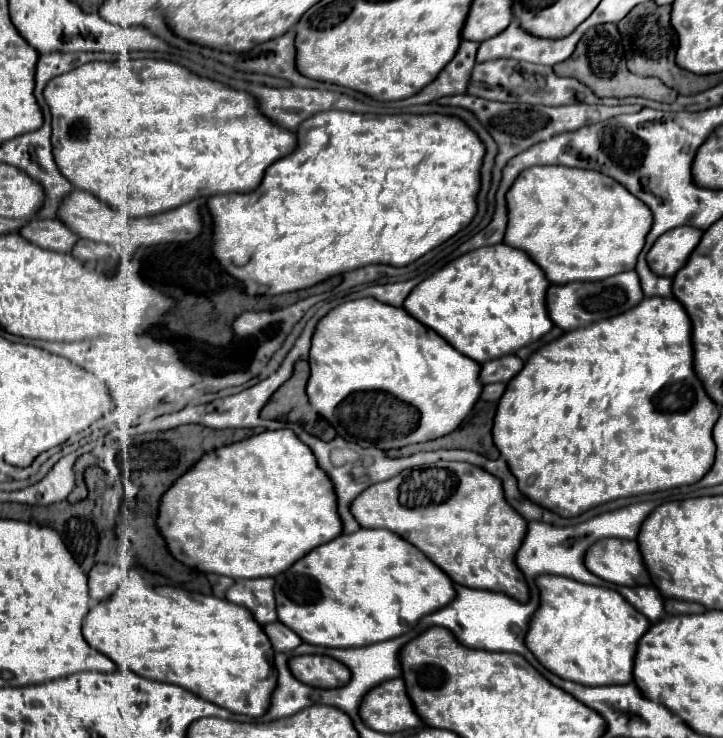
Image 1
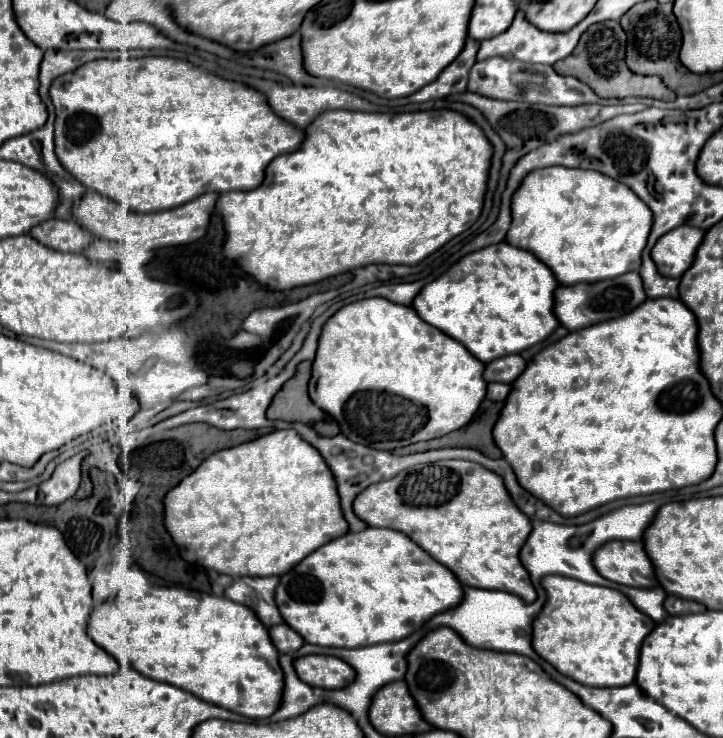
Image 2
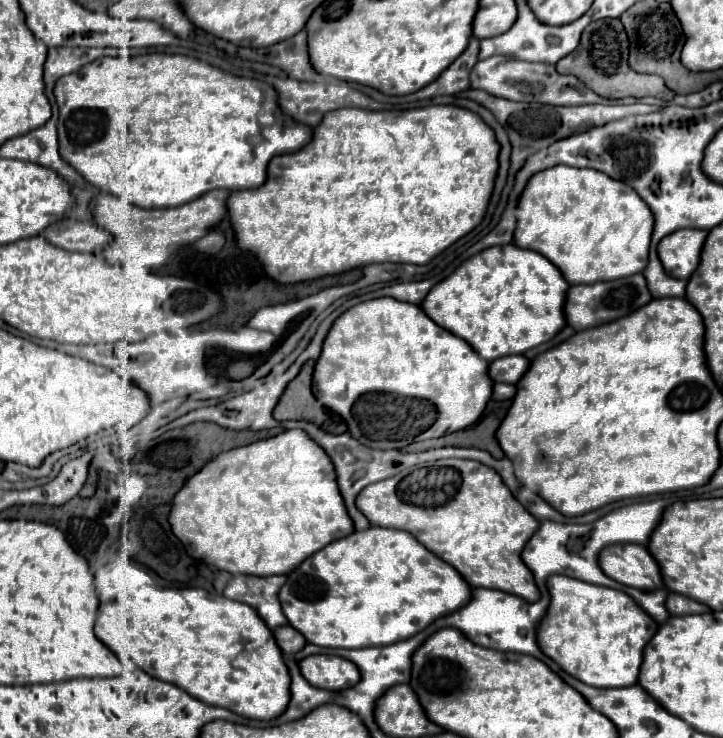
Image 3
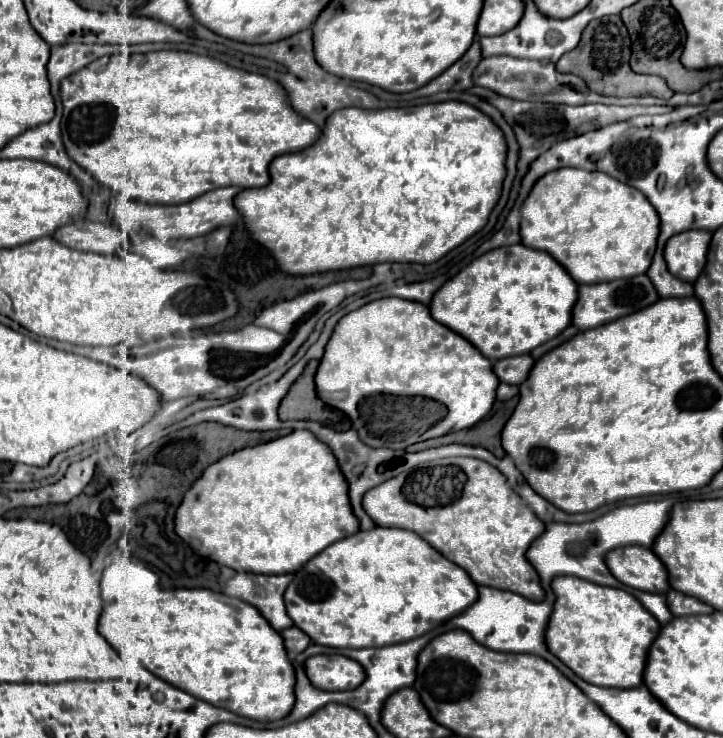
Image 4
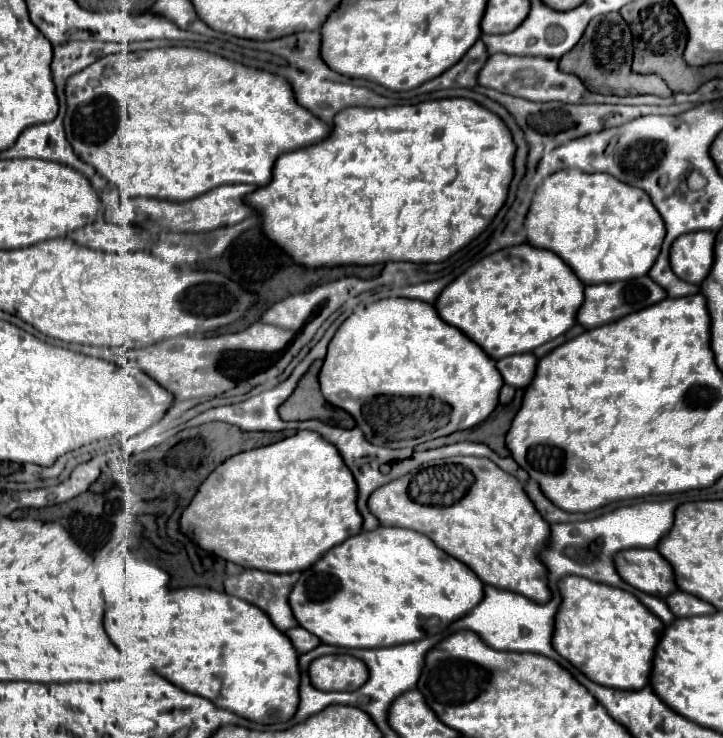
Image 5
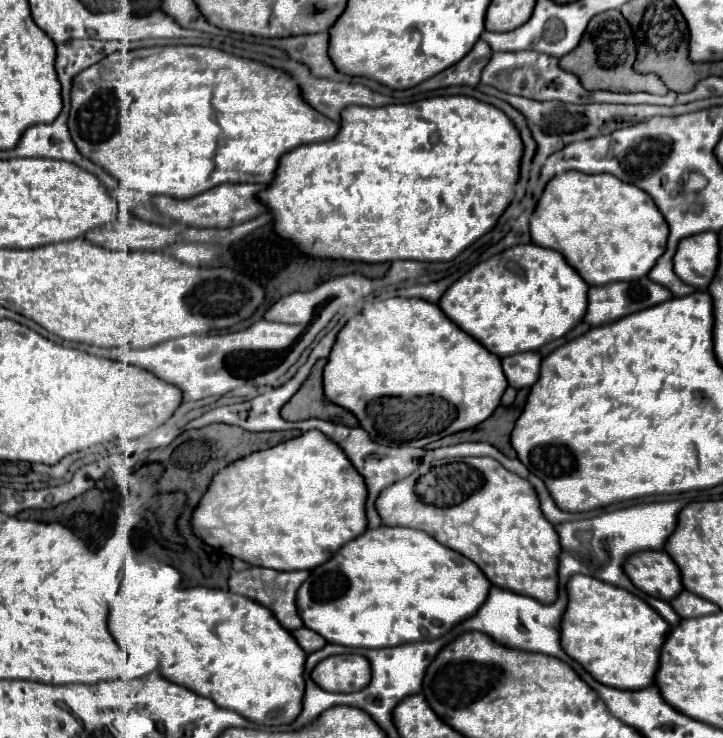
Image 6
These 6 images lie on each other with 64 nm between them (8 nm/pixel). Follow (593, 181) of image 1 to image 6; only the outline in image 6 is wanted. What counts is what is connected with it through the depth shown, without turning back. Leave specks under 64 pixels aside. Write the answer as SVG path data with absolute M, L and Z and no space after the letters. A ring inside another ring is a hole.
M578 170L562 172L554 176L530 216L530 236L532 242L544 248L554 248L566 262L586 280L588 286L618 282L618 280L638 280L646 276L656 260L664 254L668 224L652 198L638 186L626 184L612 174L584 174Z

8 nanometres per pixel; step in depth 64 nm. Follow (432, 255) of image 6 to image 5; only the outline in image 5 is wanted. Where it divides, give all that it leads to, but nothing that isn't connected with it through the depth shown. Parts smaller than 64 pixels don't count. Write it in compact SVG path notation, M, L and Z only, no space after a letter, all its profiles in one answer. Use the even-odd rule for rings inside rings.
M446 98L446 100L426 100L416 106L390 106L390 108L344 108L334 116L332 132L326 136L326 140L286 152L278 156L274 162L272 170L272 182L268 186L256 188L254 194L246 196L246 204L256 210L260 216L260 230L262 234L274 242L278 248L282 248L296 266L304 268L322 268L322 266L346 266L346 264L384 264L384 262L418 262L418 264L428 264L428 262L444 262L450 258L454 252L470 244L496 216L496 212L504 206L506 202L506 192L510 184L510 172L514 176L514 166L512 166L512 156L515 155L516 146L512 140L512 135L506 124L486 110L484 106L476 104L474 100L466 98Z

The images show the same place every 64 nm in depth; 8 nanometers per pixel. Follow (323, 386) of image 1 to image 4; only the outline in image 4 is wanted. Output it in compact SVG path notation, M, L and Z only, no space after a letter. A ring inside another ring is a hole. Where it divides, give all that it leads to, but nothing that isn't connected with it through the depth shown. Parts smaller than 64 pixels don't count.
M380 298L340 318L326 344L326 352L320 360L314 382L318 398L324 404L344 412L364 444L372 448L392 450L404 450L406 446L424 442L428 438L438 438L448 432L472 428L490 412L496 398L496 388L500 384L492 372L492 362L484 358L478 348L474 348L468 340L464 340L450 328L438 324L424 304L402 298ZM432 414L434 420L432 424L428 424L430 420L426 418L430 418ZM400 426L430 428L400 430Z

